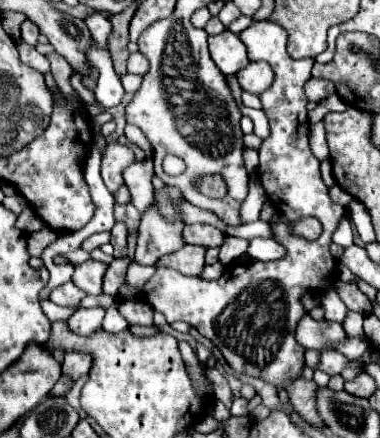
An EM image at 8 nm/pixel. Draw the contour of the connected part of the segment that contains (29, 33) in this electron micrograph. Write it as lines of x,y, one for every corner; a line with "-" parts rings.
25,20
25,22
21,24
21,36
23,36
23,40
25,40
27,44
31,44
31,46
37,46
37,38
39,38
39,30
37,30
37,26
35,26
33,22

